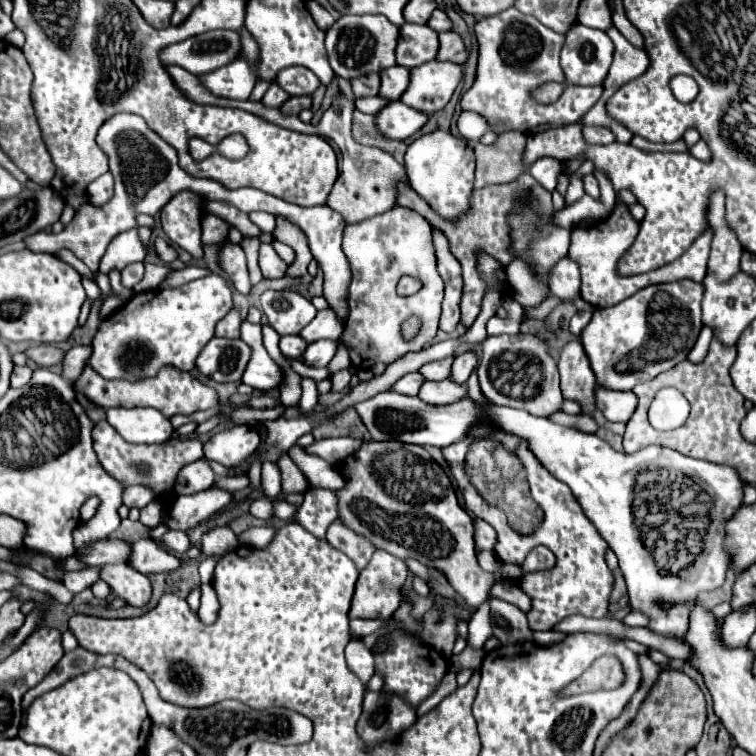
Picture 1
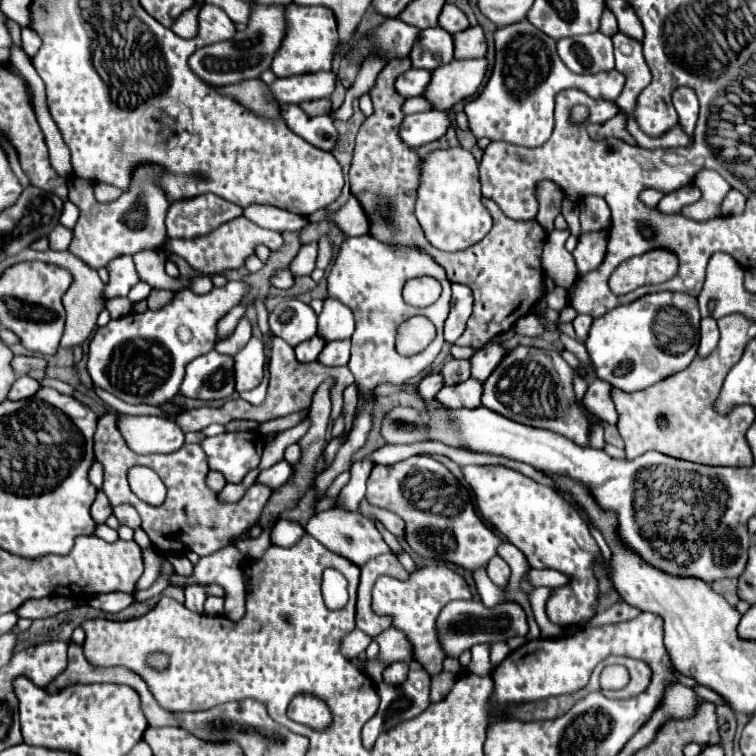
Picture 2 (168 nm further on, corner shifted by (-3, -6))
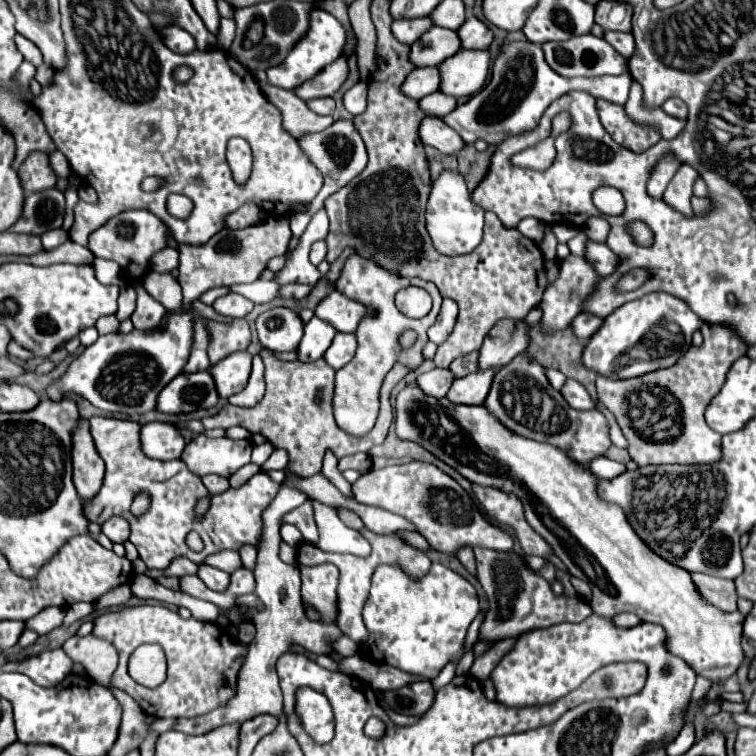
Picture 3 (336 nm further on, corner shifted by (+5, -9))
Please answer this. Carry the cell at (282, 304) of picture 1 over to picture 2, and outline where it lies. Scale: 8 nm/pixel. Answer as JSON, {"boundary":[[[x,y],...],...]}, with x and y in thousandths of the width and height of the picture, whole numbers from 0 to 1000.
{"boundary":[[[377,396],[358,411],[356,433],[364,446],[390,459],[419,440],[419,417],[396,396]]]}

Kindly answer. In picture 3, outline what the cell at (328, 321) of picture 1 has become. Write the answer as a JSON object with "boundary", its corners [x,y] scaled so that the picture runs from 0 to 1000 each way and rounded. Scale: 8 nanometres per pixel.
{"boundary":[[[446,384],[430,392],[417,407],[419,421],[435,426],[446,439],[459,439],[459,442],[470,439],[475,421],[480,421],[483,415],[488,415],[485,407],[475,405],[475,399],[462,397]]]}

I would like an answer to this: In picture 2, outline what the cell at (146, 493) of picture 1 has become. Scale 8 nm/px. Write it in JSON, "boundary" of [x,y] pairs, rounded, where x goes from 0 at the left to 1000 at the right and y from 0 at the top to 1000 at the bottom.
{"boundary":[[[157,668],[157,671],[152,671],[149,681],[157,687],[160,694],[168,694],[173,700],[181,700],[187,694],[187,687],[184,687],[181,676],[173,668]]]}

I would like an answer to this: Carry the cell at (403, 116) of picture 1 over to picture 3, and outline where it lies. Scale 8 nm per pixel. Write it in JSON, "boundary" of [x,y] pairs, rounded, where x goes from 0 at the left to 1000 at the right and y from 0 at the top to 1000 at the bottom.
{"boundary":[[[562,153],[554,164],[554,183],[562,193],[573,193],[586,204],[602,204],[615,190],[583,156]]]}

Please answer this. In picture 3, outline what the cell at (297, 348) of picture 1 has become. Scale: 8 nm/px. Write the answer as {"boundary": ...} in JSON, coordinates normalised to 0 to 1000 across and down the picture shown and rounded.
{"boundary":[[[414,418],[403,429],[403,442],[393,460],[393,476],[398,476],[398,479],[422,476],[430,468],[430,463],[438,458],[443,442],[446,439],[433,426],[425,426],[419,418]]]}

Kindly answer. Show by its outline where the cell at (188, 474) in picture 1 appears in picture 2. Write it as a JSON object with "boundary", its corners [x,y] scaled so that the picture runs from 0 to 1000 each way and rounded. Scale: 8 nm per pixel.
{"boundary":[[[276,623],[276,628],[274,628],[274,642],[284,649],[284,652],[290,652],[295,644],[298,644],[298,631],[290,626],[290,623]]]}

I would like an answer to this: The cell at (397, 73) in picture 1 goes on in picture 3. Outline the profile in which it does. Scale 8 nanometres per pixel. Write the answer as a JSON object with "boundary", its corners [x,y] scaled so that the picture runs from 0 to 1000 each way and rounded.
{"boundary":[[[549,90],[536,108],[530,111],[530,122],[546,132],[557,132],[565,124],[573,124],[581,114],[581,90]]]}

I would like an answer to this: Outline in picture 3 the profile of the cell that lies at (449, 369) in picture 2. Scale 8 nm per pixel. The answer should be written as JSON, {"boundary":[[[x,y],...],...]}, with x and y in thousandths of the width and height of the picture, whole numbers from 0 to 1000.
{"boundary":[[[631,466],[615,468],[615,471],[604,474],[604,476],[599,476],[597,484],[594,484],[594,489],[599,492],[602,500],[612,500],[612,497],[618,497],[618,495],[623,495],[623,492],[631,489],[631,471],[634,471]]]}

